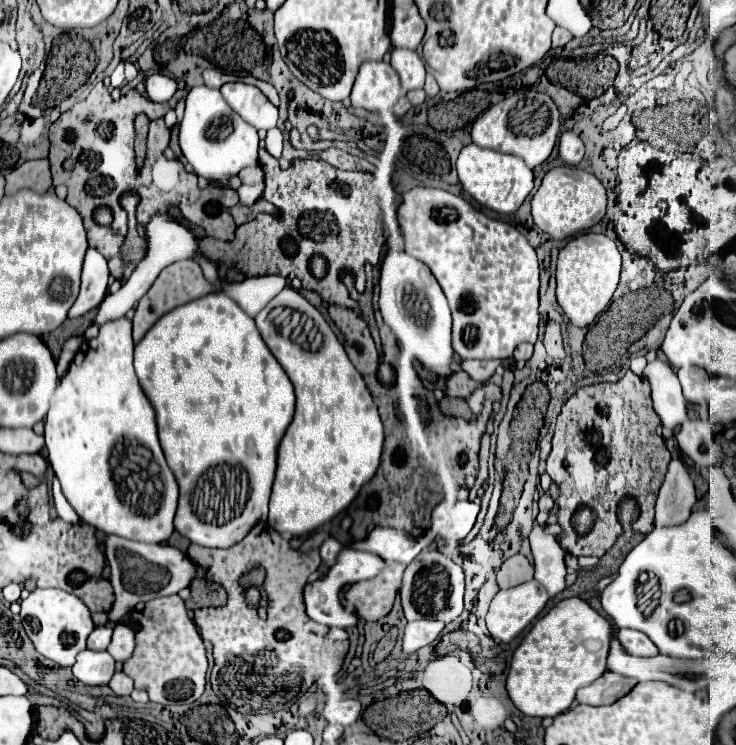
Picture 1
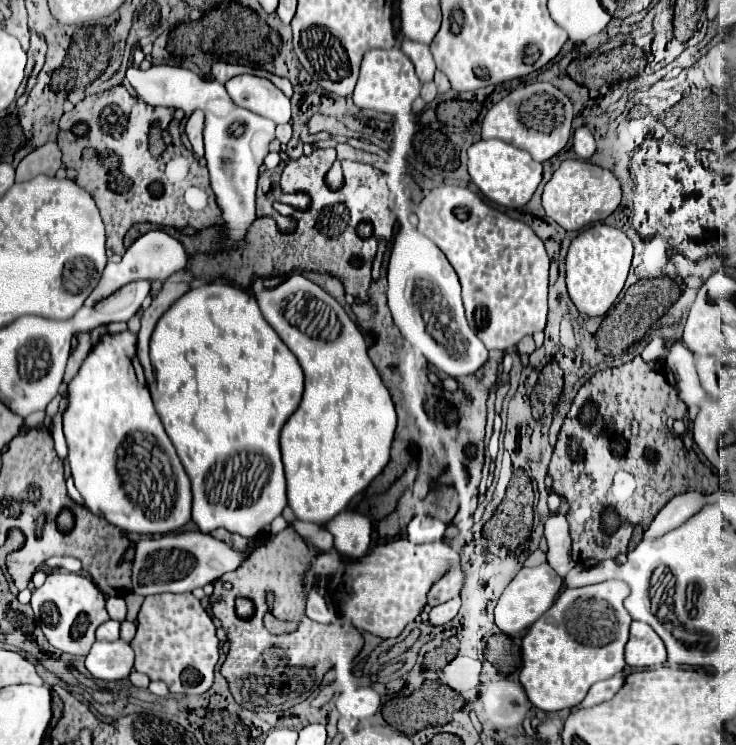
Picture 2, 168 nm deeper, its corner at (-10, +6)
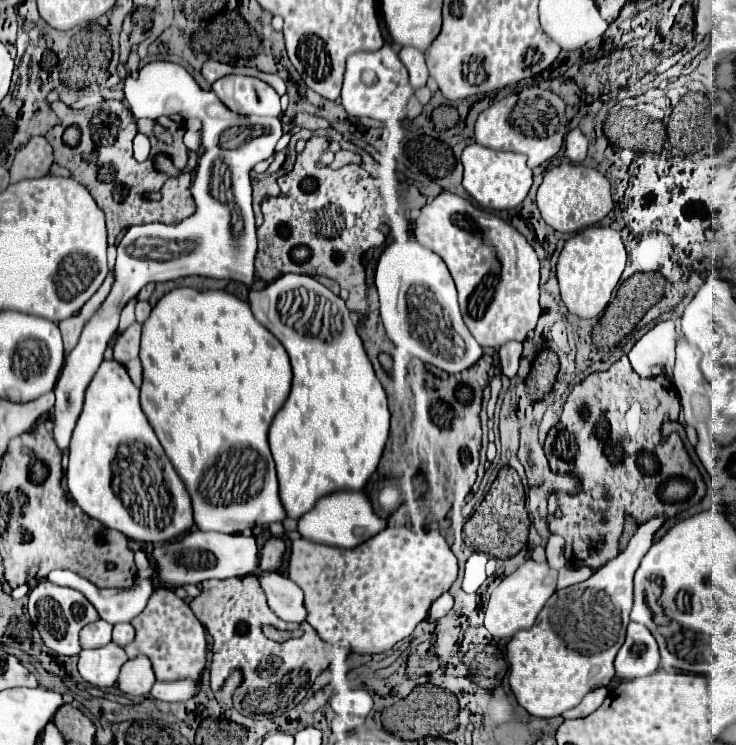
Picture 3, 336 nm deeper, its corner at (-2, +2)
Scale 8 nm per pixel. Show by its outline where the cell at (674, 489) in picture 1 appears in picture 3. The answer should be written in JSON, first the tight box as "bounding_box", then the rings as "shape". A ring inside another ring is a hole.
{"bounding_box":[509,516,665,716],"shape":[[[655,516],[639,526],[629,546],[617,558],[601,566],[589,580],[557,590],[539,612],[537,622],[527,630],[519,630],[509,640],[509,684],[517,702],[531,716],[561,716],[565,710],[577,706],[589,690],[611,682],[615,676],[613,660],[629,624],[633,574],[663,524],[665,516]]]}

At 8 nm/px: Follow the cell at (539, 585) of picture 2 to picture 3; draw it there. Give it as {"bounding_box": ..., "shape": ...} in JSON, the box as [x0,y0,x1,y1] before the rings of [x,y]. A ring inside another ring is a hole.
{"bounding_box":[485,560,557,640],"shape":[[[527,560],[511,576],[503,578],[501,584],[493,590],[485,612],[485,628],[491,632],[495,640],[511,638],[515,632],[523,628],[531,628],[537,620],[537,614],[541,612],[549,596],[555,592],[555,584],[557,584],[555,570],[551,570],[545,562],[539,564],[539,562]]]}

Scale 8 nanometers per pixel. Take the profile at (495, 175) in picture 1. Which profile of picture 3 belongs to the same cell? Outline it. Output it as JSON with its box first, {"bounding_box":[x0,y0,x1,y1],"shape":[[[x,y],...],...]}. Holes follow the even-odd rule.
{"bounding_box":[461,144,531,210],"shape":[[[469,144],[461,154],[461,162],[465,168],[463,188],[485,210],[511,210],[525,200],[531,188],[531,168],[525,164],[525,158],[521,154]]]}

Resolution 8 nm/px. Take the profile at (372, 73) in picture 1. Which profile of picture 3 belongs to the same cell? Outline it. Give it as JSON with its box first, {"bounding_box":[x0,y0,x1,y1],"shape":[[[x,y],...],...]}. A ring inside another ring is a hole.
{"bounding_box":[341,44,413,120],"shape":[[[391,44],[375,52],[355,52],[347,58],[347,72],[341,90],[341,104],[351,116],[367,116],[373,120],[405,120],[405,106],[413,96],[413,88],[407,78],[407,68],[399,62],[399,56]]]}

